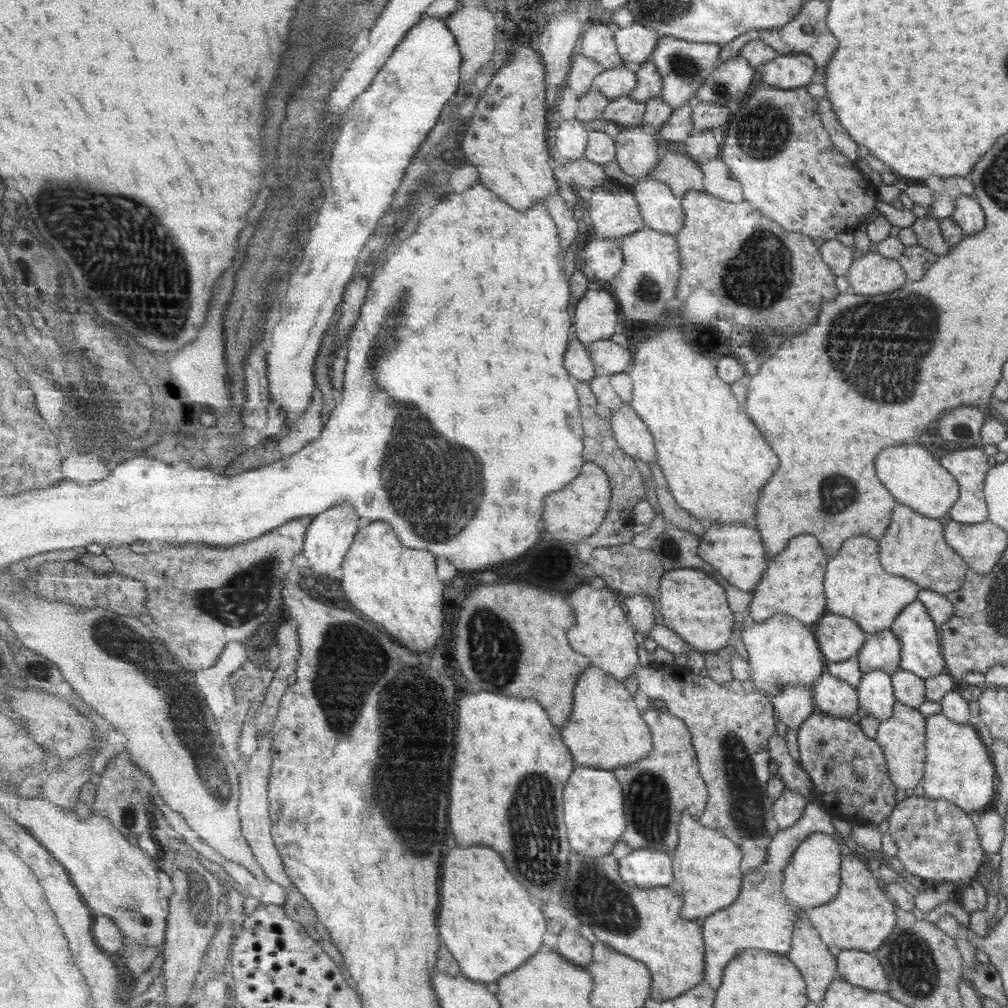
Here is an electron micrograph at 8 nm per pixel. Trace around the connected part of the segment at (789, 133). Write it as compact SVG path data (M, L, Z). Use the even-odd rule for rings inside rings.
M763 83L757 87L755 92L750 94L748 98L740 101L739 105L740 108L738 112L732 116L730 124L727 123L724 131L721 133L723 148L718 157L728 165L732 178L740 182L746 202L754 204L764 216L768 216L770 220L774 220L776 224L780 224L780 226L782 226L784 230L788 230L788 232L802 233L812 239L823 238L825 241L835 239L838 232L853 232L858 227L858 224L866 224L866 222L868 223L870 221L868 217L870 217L872 211L876 210L877 200L879 198L877 195L877 187L860 173L856 163L847 159L834 147L834 144L830 142L830 138L826 133L826 129L821 121L821 116L817 110L817 102L807 92L806 87L781 90Z

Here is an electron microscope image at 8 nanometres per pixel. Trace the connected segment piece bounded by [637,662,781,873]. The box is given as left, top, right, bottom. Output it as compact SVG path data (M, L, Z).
M652 662L638 672L640 692L646 694L651 701L661 700L667 703L666 710L682 717L689 725L692 734L692 744L698 754L698 766L704 782L710 790L710 808L700 816L702 824L708 828L718 829L745 853L742 872L749 873L756 867L761 867L767 859L767 848L776 832L779 830L773 815L773 800L768 796L766 787L772 774L768 769L771 756L768 743L770 737L781 730L775 716L775 710L769 702L769 696L764 696L752 680L729 680L718 684L710 677L701 677L693 673L690 667L660 664Z

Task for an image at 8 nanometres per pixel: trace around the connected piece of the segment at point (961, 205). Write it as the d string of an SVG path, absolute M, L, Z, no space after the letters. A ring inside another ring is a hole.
M958 192L954 201L951 219L963 230L963 234L973 235L985 225L985 214L973 196Z

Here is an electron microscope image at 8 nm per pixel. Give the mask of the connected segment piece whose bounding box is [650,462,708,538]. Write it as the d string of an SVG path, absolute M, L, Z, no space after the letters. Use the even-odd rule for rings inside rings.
M650 462L650 466L652 466L652 475L657 484L658 502L667 522L679 526L682 530L688 530L700 538L707 531L708 522L692 516L690 511L686 510L678 502L665 475L663 466L659 462Z

